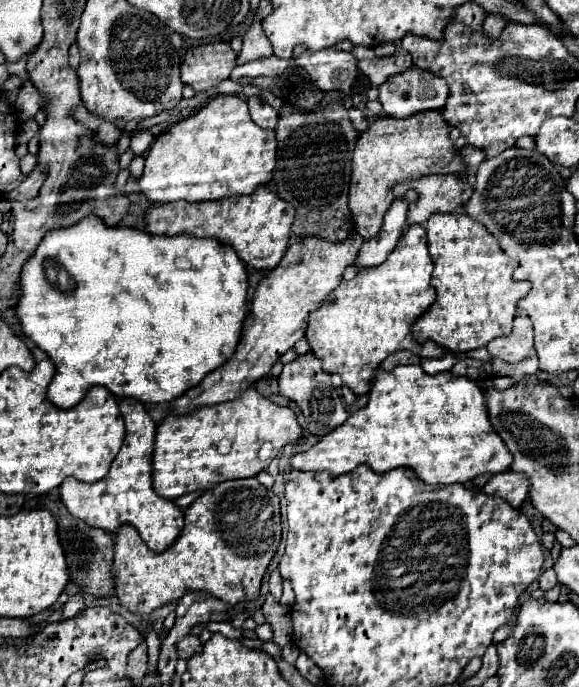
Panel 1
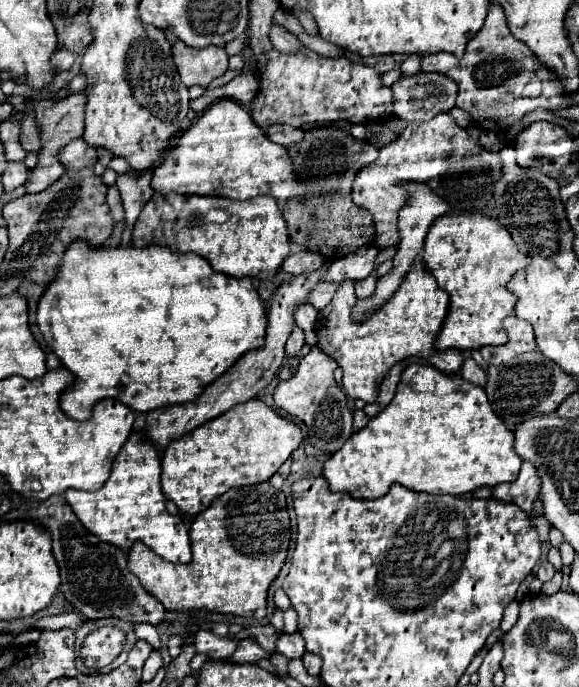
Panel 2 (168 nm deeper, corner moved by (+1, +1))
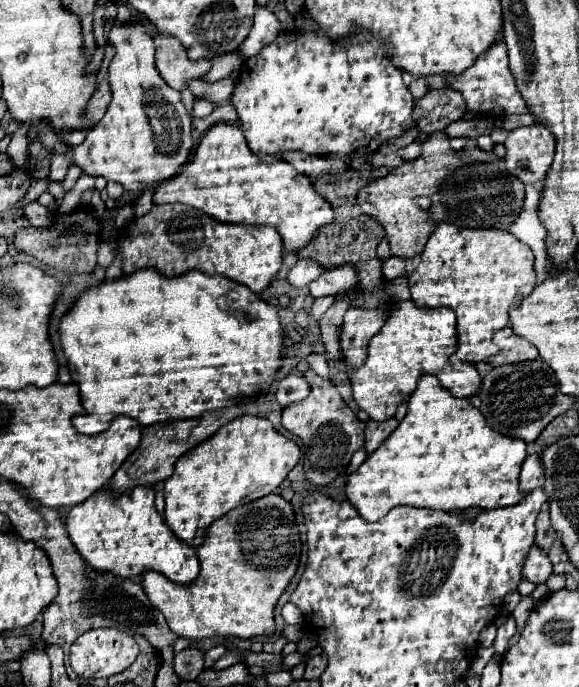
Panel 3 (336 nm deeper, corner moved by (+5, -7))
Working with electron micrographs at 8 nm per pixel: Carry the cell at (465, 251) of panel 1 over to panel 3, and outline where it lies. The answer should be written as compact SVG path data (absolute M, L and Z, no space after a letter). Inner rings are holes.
M447 222L437 224L423 248L421 262L407 274L407 280L415 304L429 308L447 306L455 312L458 345L450 361L473 364L499 352L491 338L507 326L507 308L531 294L537 282L533 252L513 234L497 228L457 228Z

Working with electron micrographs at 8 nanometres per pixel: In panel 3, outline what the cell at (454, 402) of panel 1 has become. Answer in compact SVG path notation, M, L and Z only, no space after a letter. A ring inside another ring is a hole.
M421 376L415 392L407 400L407 414L399 426L383 440L383 444L367 456L367 460L347 476L345 496L357 508L359 516L367 522L383 518L393 506L409 504L431 510L465 510L469 506L479 508L505 508L519 504L525 496L519 492L519 470L527 456L527 444L517 438L501 436L487 426L479 408L467 398L457 398L445 390L437 376Z

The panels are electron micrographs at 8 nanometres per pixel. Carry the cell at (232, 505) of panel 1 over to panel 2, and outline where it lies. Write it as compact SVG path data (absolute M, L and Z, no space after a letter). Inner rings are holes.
M269 482L231 488L221 498L217 498L205 512L195 516L191 524L191 546L193 546L193 562L191 564L173 564L147 550L141 542L137 542L129 552L129 570L141 580L141 584L151 592L167 610L187 612L191 610L209 610L219 614L233 616L251 616L257 610L257 620L263 620L267 614L267 592L271 582L279 576L291 542L291 522L287 512L285 492L273 488Z

